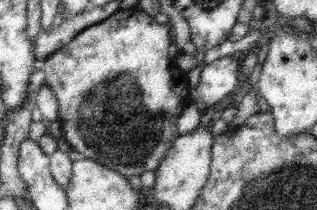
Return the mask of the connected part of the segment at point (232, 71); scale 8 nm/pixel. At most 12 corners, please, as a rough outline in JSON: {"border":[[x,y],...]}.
{"border":[[237,56],[202,70],[192,102],[217,104],[239,84]]}

